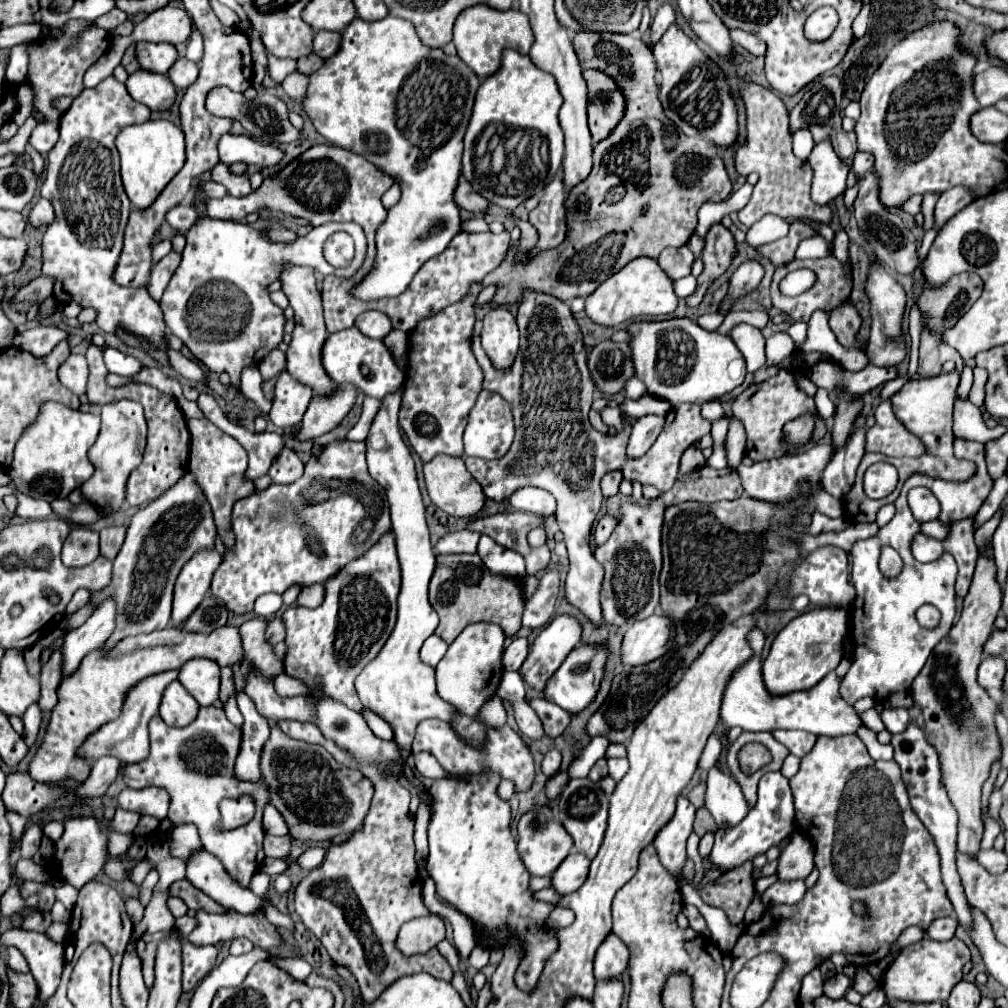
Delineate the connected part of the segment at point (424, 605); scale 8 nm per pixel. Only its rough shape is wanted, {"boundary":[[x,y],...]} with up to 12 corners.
{"boundary":[[381,400],[367,446],[401,564],[397,624],[355,686],[411,752],[423,718],[451,718],[419,650],[437,624],[415,464]]}

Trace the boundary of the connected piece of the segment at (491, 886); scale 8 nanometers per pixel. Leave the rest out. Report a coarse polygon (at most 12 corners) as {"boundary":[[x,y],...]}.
{"boundary":[[491,770],[429,792],[427,870],[479,946],[523,948],[529,992],[559,948]]}

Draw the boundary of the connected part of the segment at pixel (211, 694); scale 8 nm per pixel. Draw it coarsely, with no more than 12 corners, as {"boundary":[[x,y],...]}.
{"boundary":[[183,664],[179,682],[201,706],[219,698],[219,666]]}

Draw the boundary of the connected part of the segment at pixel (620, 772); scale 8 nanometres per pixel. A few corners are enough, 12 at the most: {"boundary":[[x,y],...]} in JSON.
{"boundary":[[609,758],[609,776],[619,780],[629,770],[627,758]]}

